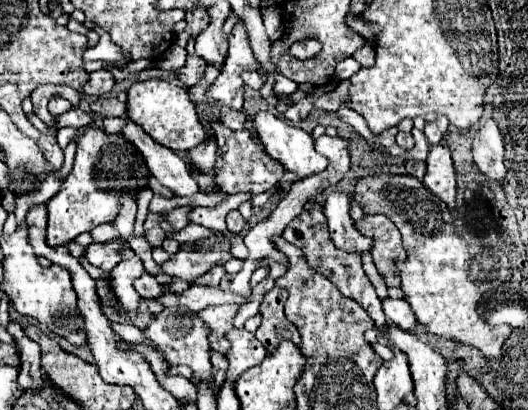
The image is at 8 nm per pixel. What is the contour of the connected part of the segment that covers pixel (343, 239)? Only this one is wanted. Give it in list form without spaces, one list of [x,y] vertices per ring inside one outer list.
[[[332,192],[328,196],[324,214],[328,218],[330,238],[332,238],[334,246],[338,246],[338,250],[356,252],[356,254],[362,256],[362,254],[366,254],[366,252],[372,250],[374,242],[372,242],[372,238],[362,236],[354,228],[354,220],[348,216],[348,208],[350,208],[350,200],[348,200],[346,194]]]

